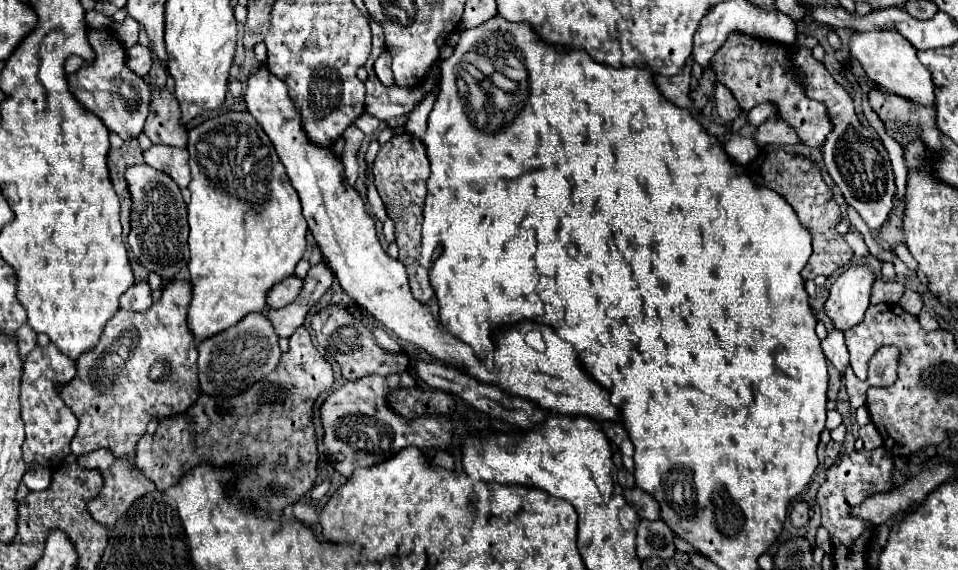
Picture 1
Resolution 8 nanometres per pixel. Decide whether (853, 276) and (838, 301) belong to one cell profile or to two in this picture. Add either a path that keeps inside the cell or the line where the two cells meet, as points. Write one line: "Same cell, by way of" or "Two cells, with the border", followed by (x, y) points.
Same cell, by way of (839, 301)

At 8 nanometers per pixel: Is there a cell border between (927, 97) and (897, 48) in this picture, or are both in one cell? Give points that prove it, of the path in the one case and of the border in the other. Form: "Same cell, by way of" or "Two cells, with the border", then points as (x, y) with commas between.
Same cell, by way of (915, 87)

